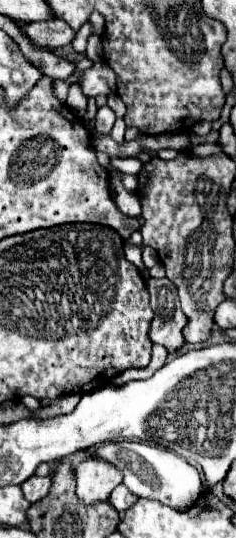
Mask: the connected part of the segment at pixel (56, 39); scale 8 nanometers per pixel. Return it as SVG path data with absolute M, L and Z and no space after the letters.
M53 19L53 21L37 21L37 23L25 23L23 31L29 35L31 41L35 41L41 47L65 47L75 39L75 31L63 21L63 19Z

